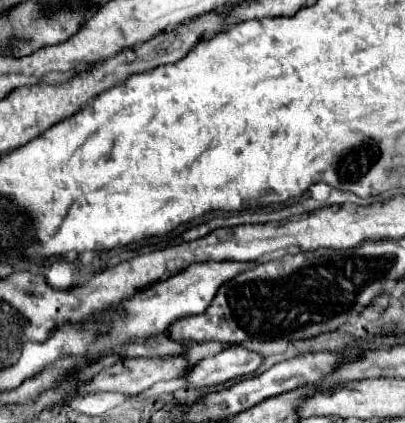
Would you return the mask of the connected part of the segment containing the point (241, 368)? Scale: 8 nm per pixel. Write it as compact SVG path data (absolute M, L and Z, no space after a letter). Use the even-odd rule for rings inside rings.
M229 346L211 358L203 358L183 376L189 388L209 388L225 384L227 380L253 374L261 364L261 356L257 352L249 352L247 348Z

